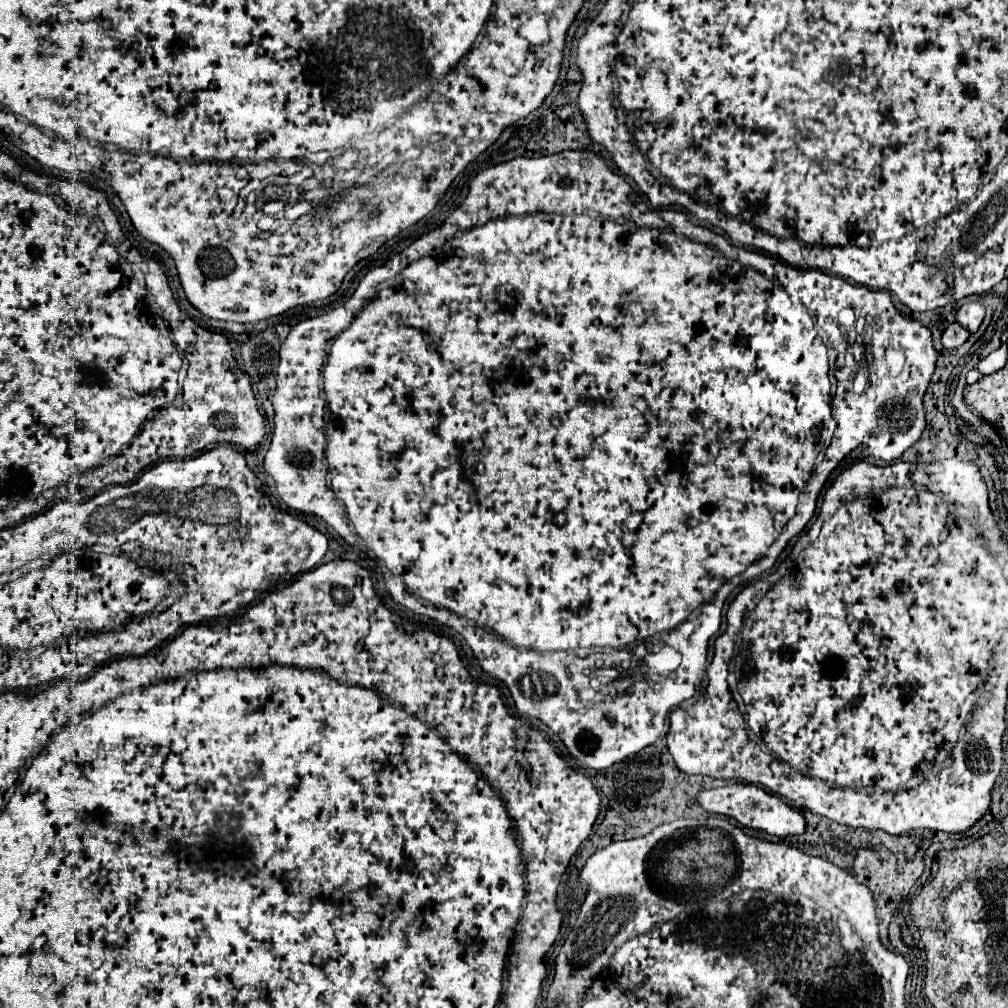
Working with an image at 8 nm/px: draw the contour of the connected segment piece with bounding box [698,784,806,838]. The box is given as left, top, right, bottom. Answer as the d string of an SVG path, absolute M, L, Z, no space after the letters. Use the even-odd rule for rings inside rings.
M730 784L730 786L722 786L722 788L704 790L698 794L698 802L708 812L732 816L744 826L752 826L756 830L762 830L762 832L768 832L768 834L774 834L780 838L790 836L790 834L802 834L804 826L806 826L800 810L786 806L780 798L776 798L770 792L764 792L762 788L758 788L754 784Z

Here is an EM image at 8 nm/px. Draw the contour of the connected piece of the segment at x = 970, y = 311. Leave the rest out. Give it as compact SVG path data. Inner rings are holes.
M966 302L956 312L956 322L962 324L968 332L976 332L984 320L984 308L980 302Z

